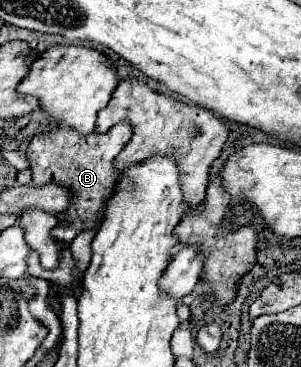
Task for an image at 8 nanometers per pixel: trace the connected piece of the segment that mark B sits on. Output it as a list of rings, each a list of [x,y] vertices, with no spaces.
[[[117,124],[113,126],[109,132],[105,134],[89,134],[89,136],[81,136],[75,130],[67,128],[67,126],[59,126],[57,130],[49,132],[49,134],[41,134],[35,136],[27,148],[27,160],[29,160],[29,168],[33,172],[33,186],[45,186],[49,182],[57,182],[59,186],[67,188],[71,192],[71,206],[65,210],[65,222],[59,222],[57,228],[53,228],[53,238],[57,238],[59,242],[71,242],[79,232],[83,230],[91,230],[97,226],[99,222],[99,210],[103,206],[103,200],[109,196],[109,192],[113,190],[113,182],[117,180],[117,172],[113,168],[113,160],[115,156],[125,148],[125,144],[131,140],[131,128],[129,124]]]

